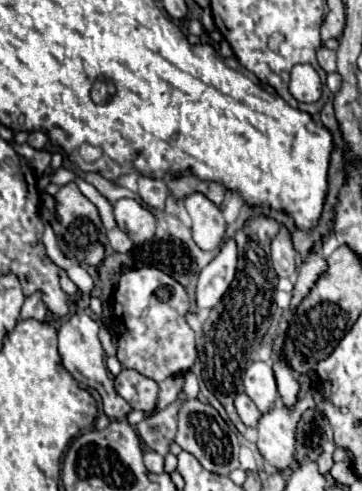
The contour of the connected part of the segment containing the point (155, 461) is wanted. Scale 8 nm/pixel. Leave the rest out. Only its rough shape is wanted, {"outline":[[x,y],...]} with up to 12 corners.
{"outline":[[147,451],[145,467],[151,473],[163,471],[163,457],[155,451]]}

